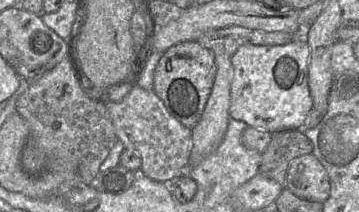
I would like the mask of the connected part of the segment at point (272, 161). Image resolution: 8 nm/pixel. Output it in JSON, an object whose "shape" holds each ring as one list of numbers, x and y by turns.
{"shape":[[302,129,272,133,271,141,261,153,259,174,274,180,286,188,286,171,290,162,302,155,312,153,313,145]]}

